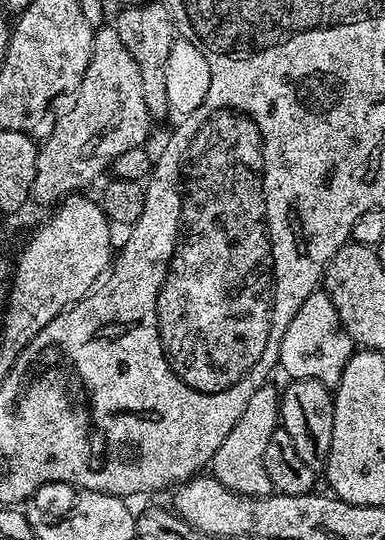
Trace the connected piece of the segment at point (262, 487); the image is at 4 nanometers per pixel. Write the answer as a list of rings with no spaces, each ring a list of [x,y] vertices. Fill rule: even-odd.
[[[266,384],[257,389],[255,396],[251,396],[243,416],[239,416],[239,420],[233,425],[233,430],[227,432],[227,440],[223,440],[223,444],[215,452],[211,463],[212,477],[217,478],[219,484],[223,484],[228,490],[233,490],[237,494],[246,494],[252,498],[264,498],[273,490],[273,485],[267,476],[267,468],[263,468],[263,452],[267,452],[267,440],[271,440],[271,432],[275,432],[278,428],[279,390],[273,384]]]

